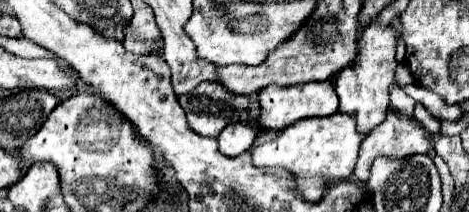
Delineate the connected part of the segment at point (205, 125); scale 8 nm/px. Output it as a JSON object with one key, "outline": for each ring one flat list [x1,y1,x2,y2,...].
{"outline":[[203,81,177,99,191,129,203,137,217,137,229,123,239,121,243,109,249,109,245,95,233,95,221,83,211,81]]}

